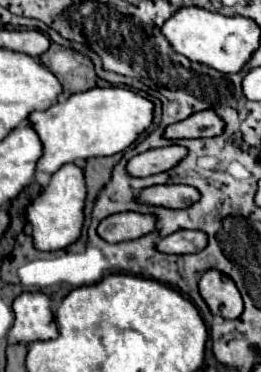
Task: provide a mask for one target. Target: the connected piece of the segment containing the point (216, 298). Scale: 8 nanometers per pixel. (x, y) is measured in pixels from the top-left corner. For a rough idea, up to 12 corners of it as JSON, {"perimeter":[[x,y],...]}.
{"perimeter":[[208,270],[198,288],[212,314],[238,318],[242,296],[226,274]]}

